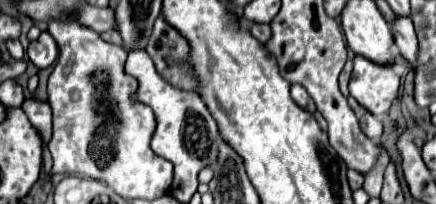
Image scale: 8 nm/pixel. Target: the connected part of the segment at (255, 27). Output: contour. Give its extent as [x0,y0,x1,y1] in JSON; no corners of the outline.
[250,23,272,43]

